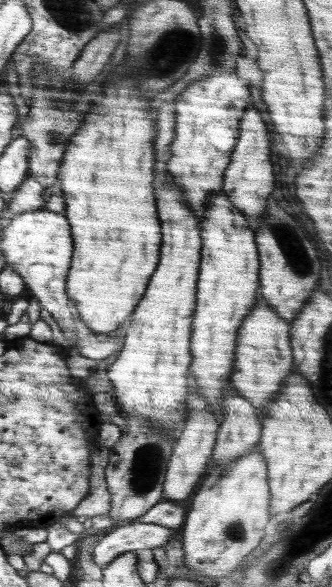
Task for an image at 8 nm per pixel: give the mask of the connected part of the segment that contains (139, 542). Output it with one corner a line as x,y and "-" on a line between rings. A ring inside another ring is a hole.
140,521
127,523
116,527
96,542
92,560
103,569
122,553
164,545
174,538
173,533
174,530
159,524
146,524

